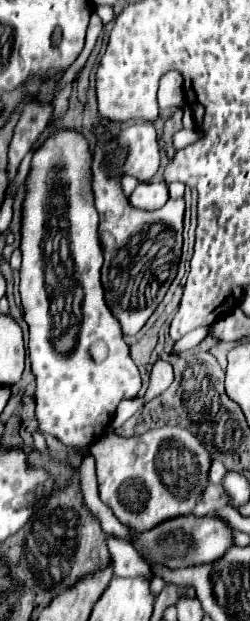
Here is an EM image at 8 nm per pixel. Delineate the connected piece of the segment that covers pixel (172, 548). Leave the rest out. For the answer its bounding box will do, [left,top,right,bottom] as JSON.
[132,514,234,568]

